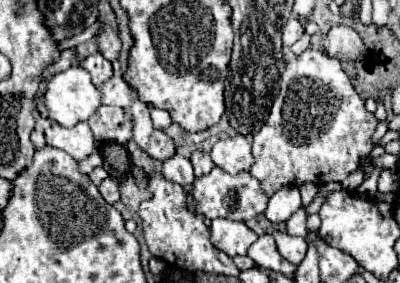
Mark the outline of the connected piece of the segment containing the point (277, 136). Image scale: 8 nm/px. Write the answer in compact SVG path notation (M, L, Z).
M308 48L300 56L292 58L286 64L286 70L280 78L280 94L270 108L270 116L252 142L254 164L250 174L260 180L262 190L272 196L282 186L302 186L302 184L328 184L342 182L350 172L358 168L358 162L368 156L374 148L374 130L378 126L376 114L364 108L352 78L344 74L340 60L330 58L322 50Z

